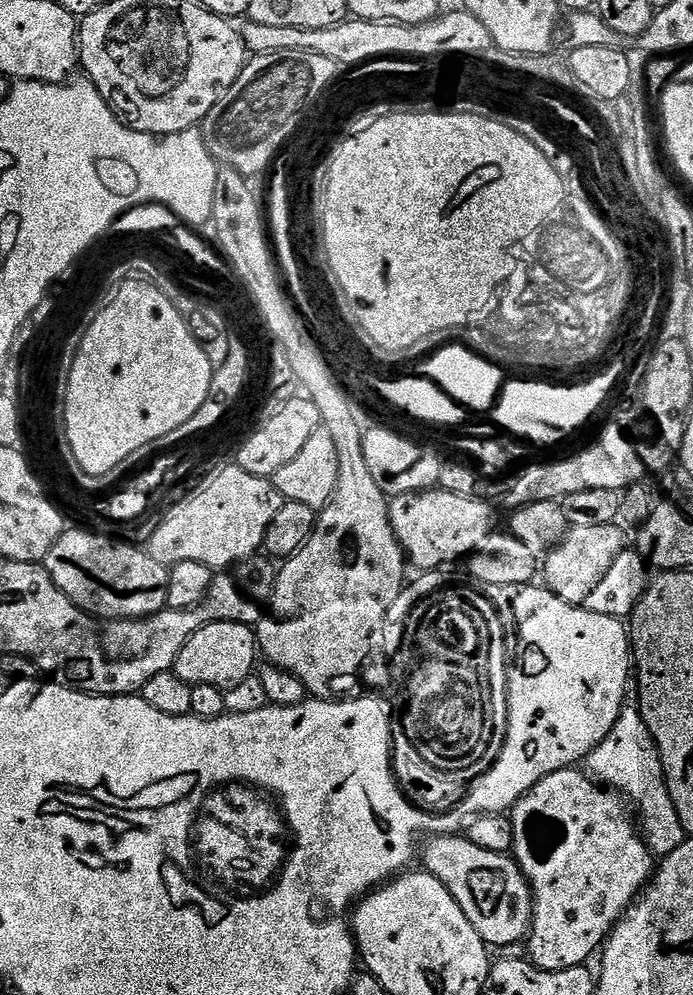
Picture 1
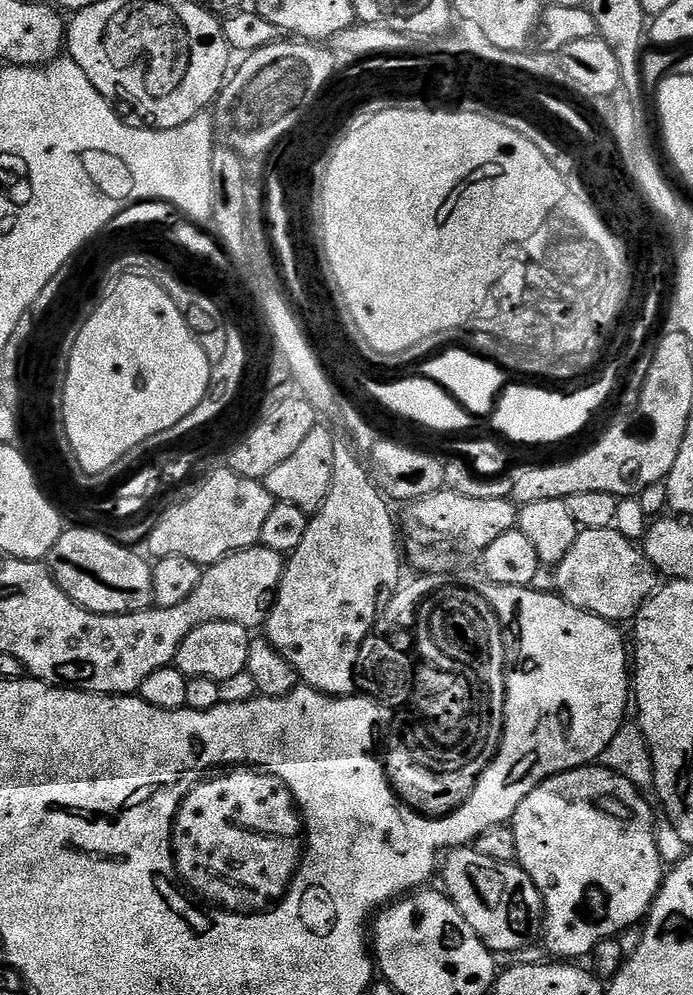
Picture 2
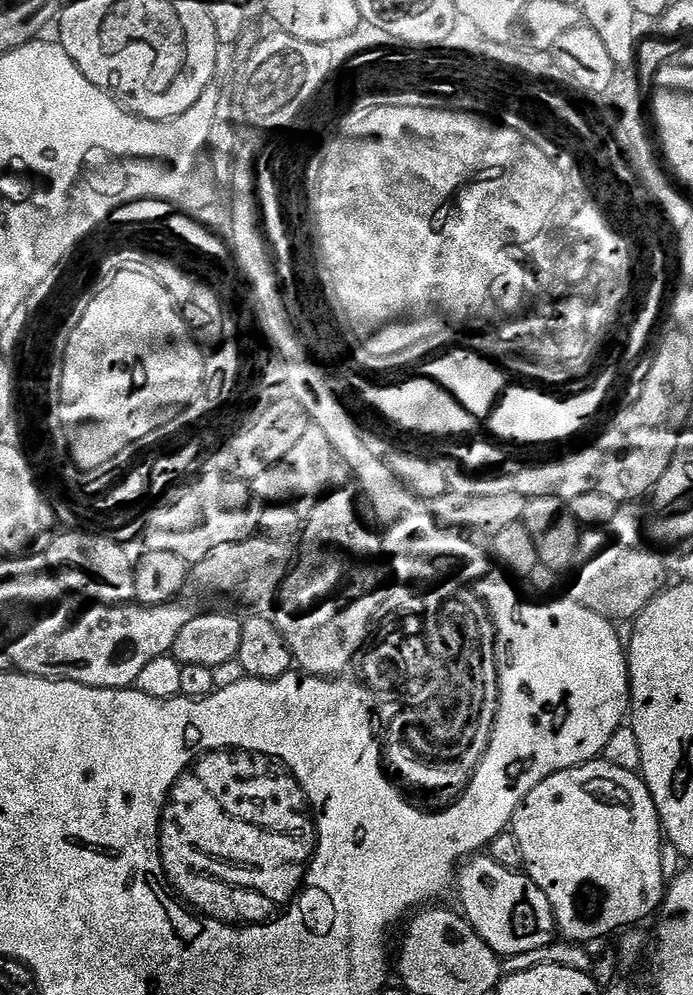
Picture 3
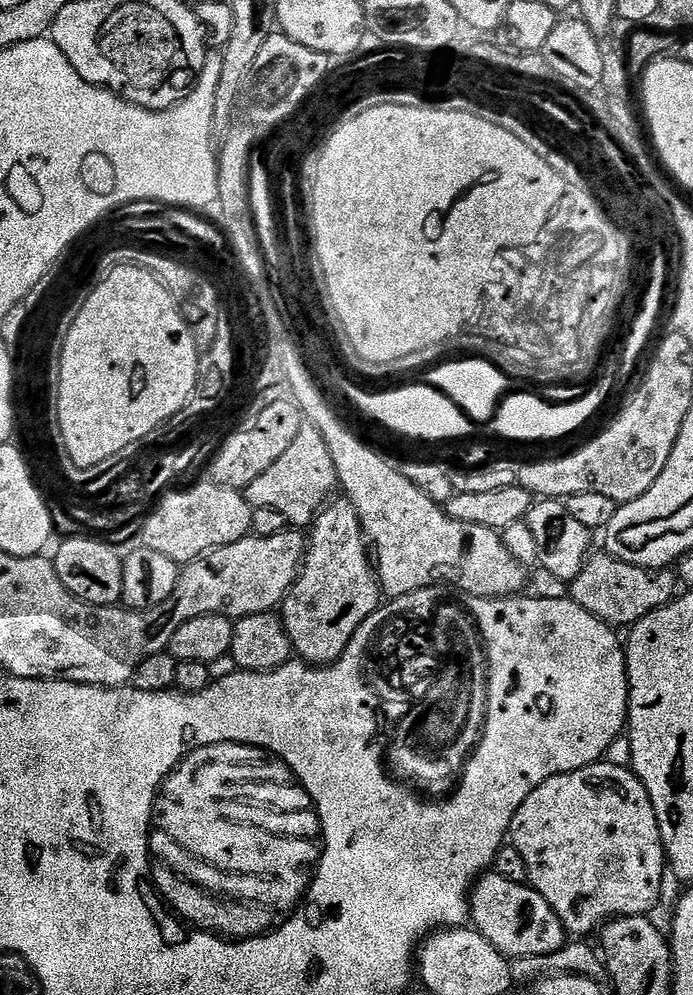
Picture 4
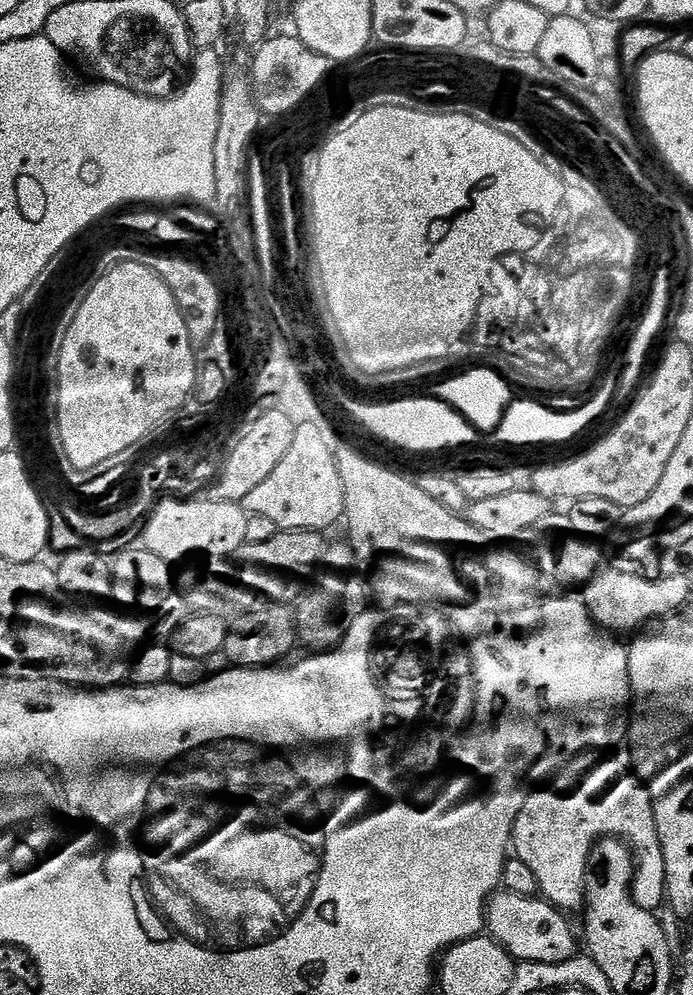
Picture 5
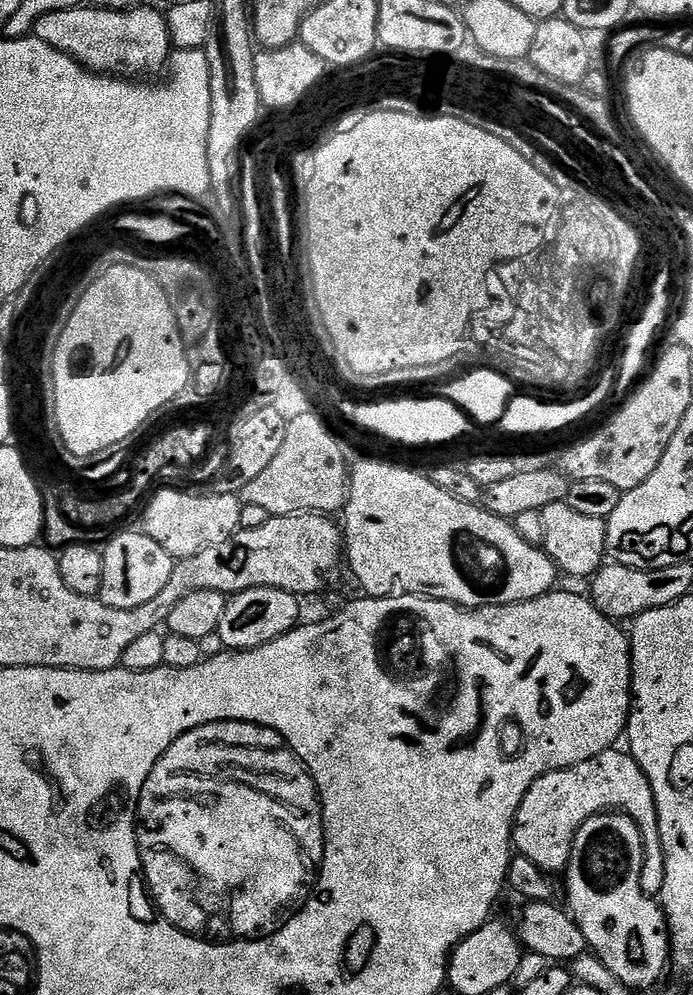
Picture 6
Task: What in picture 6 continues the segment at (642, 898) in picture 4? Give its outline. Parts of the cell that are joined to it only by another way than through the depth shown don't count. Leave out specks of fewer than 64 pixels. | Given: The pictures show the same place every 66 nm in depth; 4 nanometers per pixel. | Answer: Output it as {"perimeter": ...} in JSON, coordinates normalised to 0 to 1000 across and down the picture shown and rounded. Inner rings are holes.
{"perimeter":[[[879,755],[835,774],[789,776],[765,790],[739,831],[739,847],[749,859],[765,862],[786,878],[812,877],[831,835],[860,820],[899,818],[913,824],[929,844],[926,890],[935,902],[951,902],[958,885],[958,855],[938,786],[911,758]]]}

